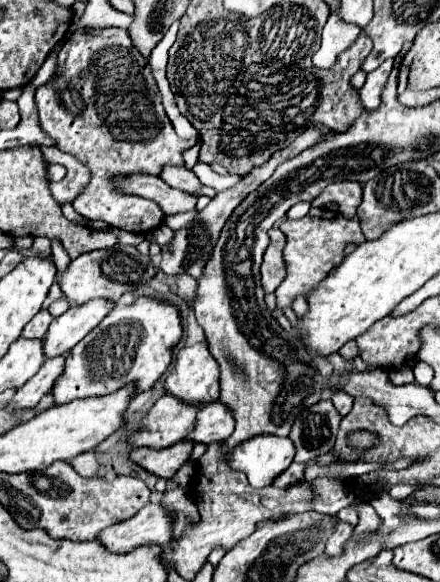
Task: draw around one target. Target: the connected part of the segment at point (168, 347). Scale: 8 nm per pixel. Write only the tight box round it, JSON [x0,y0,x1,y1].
[52,295,182,405]

